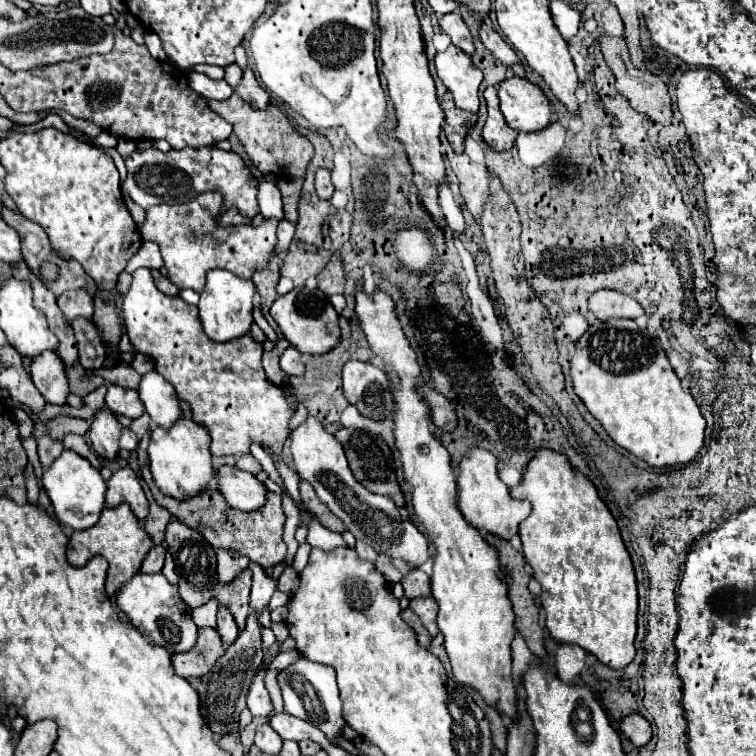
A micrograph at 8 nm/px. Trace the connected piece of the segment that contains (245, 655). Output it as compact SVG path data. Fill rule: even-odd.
M249 615L245 631L239 633L237 641L233 645L229 645L229 649L225 651L223 657L217 659L211 673L207 673L199 679L197 691L199 691L199 699L201 699L201 715L217 737L223 737L227 733L239 733L239 713L245 705L245 695L249 691L253 675L261 667L261 661L263 661L261 629L259 629L255 615Z

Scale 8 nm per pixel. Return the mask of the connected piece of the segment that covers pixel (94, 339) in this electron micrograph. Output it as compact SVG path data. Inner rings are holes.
M73 319L71 327L79 347L79 363L85 369L99 369L107 357L107 349L101 341L99 329L95 329L95 323L87 319Z

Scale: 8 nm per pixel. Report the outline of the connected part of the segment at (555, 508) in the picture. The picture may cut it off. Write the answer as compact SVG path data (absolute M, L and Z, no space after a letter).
M541 449L537 451L537 455L531 459L525 475L523 475L523 481L511 489L511 497L513 499L519 499L519 501L529 501L531 503L531 513L527 519L523 519L519 523L519 539L521 539L521 547L523 547L523 555L527 559L527 563L531 565L533 569L533 577L541 583L541 603L543 603L543 609L547 613L547 629L551 633L551 637L557 641L557 643L569 643L569 645L579 645L583 647L587 653L595 655L603 665L611 667L611 669L623 669L627 667L633 657L635 657L635 635L637 635L637 581L635 581L635 569L633 569L633 563L631 563L631 557L623 545L623 539L621 539L621 533L619 533L619 527L613 519L613 515L609 513L607 505L601 501L601 497L597 495L597 489L595 485L583 475L579 473L577 469L573 469L567 461L565 455L561 453L555 453L555 451L549 451L549 449Z

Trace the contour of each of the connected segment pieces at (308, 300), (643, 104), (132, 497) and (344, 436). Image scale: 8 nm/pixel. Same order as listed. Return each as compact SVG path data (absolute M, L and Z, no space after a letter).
M297 287L297 289L289 291L287 295L277 297L269 313L277 321L281 333L289 341L289 345L293 345L301 353L323 355L323 353L331 351L341 341L339 315L333 309L333 305L329 303L327 295L323 291L319 291L319 289L309 291L305 287Z
M601 35L599 37L599 45L601 45L601 53L609 65L609 69L613 71L615 79L617 79L617 91L631 103L631 107L639 113L645 113L649 115L651 121L657 121L661 125L669 125L671 123L671 99L669 99L669 91L667 91L667 85L655 77L653 73L649 71L639 71L631 59L629 59L629 53L627 53L627 45L625 45L625 39L623 37L613 37L613 35Z
M119 467L107 481L107 495L105 495L107 507L116 507L121 504L121 501L129 503L129 507L137 519L143 521L147 517L149 505L147 505L145 493L137 481L137 475L133 473L131 467Z
M339 429L335 433L335 437L339 439L339 443L343 445L345 449L345 455L347 455L347 461L349 461L349 467L355 475L355 479L367 487L371 493L377 493L377 495L387 495L389 499L395 501L397 507L403 507L405 499L403 499L403 493L399 489L399 483L395 479L395 471L393 471L393 457L391 457L391 449L385 445L385 441L373 433L367 433L367 431L357 431L357 429Z

